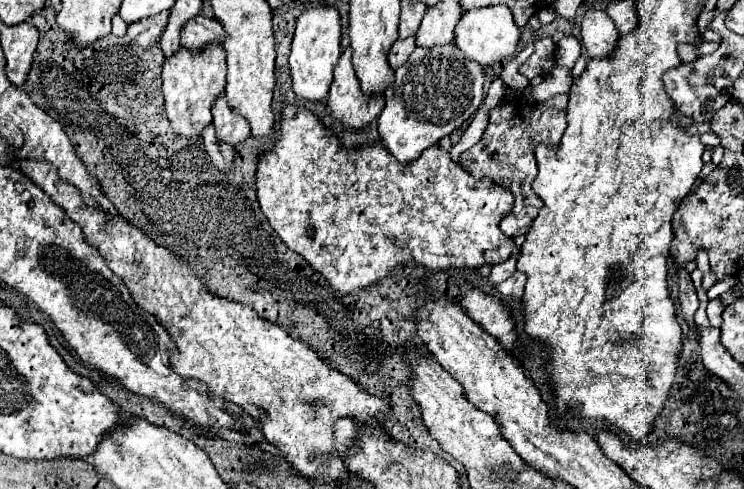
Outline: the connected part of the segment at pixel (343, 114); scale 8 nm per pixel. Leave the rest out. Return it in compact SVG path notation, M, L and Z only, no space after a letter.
M346 47L334 71L332 89L328 93L328 109L338 121L360 129L374 121L384 109L384 97L368 97L358 83L352 67L352 49Z

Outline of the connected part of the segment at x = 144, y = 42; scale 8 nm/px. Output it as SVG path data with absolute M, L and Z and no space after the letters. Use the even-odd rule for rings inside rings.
M164 11L164 13L158 13L154 17L148 17L144 21L136 21L132 25L128 25L128 31L126 35L136 41L138 45L142 47L150 47L156 39L160 39L160 35L164 33L164 27L168 23L168 17L170 17L170 11Z

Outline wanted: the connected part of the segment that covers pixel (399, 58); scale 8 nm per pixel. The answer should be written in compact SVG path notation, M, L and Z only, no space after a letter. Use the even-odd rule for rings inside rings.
M414 37L398 39L398 41L392 45L390 53L388 53L388 63L392 65L392 69L398 69L400 65L404 65L404 63L406 63L406 59L410 57L410 53L414 51L414 47L416 47Z

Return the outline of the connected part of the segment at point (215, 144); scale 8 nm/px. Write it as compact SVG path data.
M208 125L208 129L204 129L204 133L200 133L200 137L202 137L204 149L206 149L208 157L212 159L214 167L220 167L220 171L226 171L234 159L232 145L224 145L224 141L216 141L216 133L214 133L212 125Z

